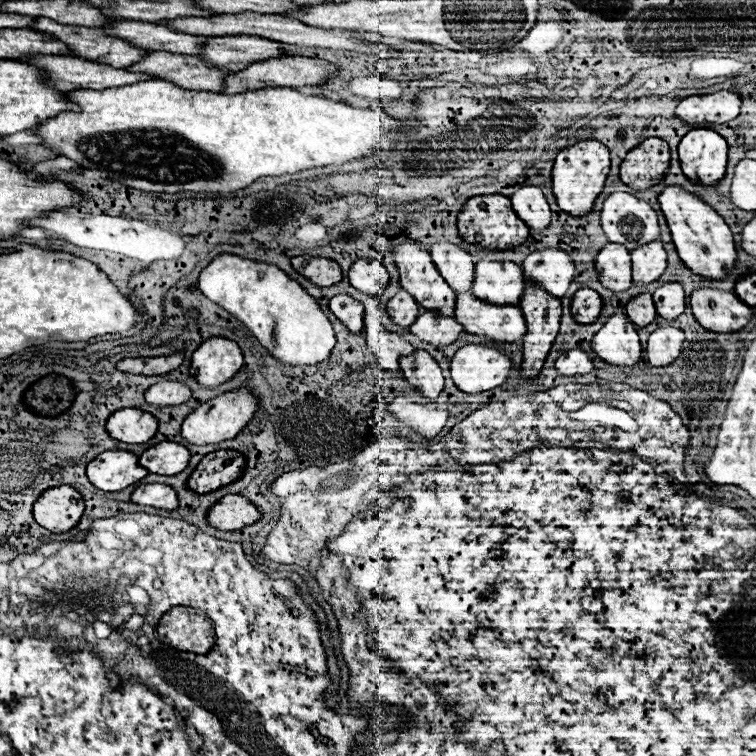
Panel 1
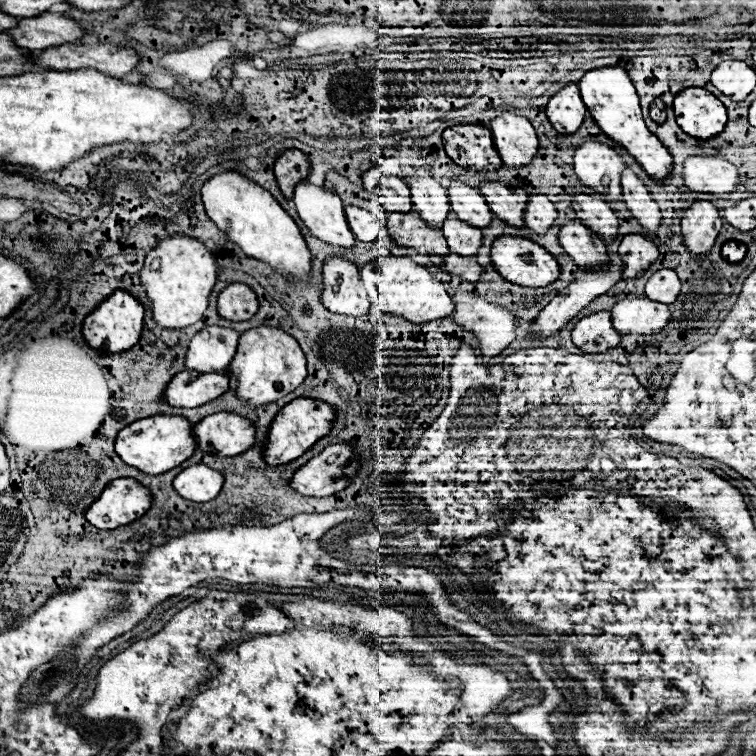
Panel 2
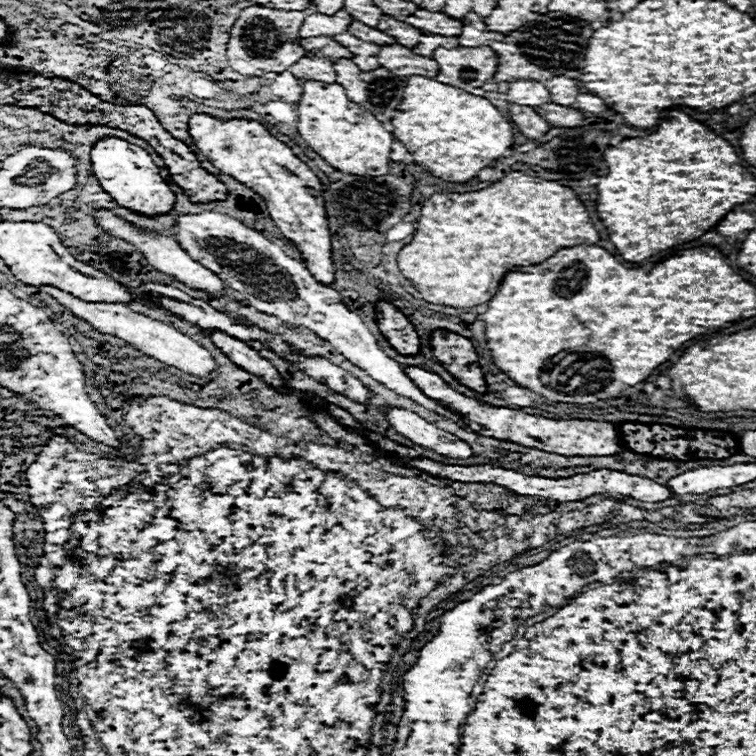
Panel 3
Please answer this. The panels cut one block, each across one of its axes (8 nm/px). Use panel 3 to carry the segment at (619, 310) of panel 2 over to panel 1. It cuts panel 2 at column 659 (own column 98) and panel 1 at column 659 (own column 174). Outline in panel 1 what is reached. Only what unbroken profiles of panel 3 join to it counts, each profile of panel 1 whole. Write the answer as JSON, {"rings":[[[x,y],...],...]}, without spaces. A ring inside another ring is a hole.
{"rings":[[[674,326],[658,328],[656,332],[652,332],[646,346],[650,366],[670,366],[680,356],[682,342],[684,332]]]}

